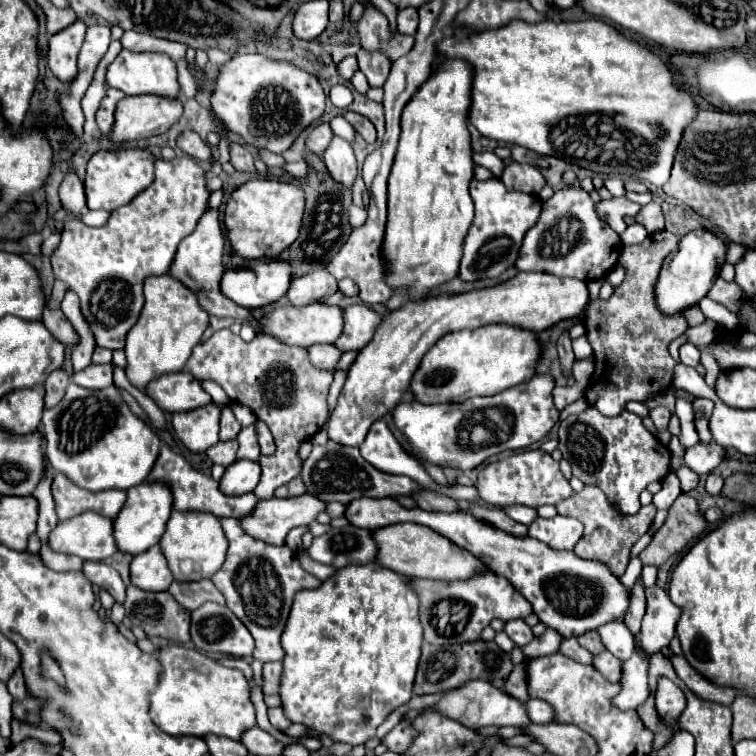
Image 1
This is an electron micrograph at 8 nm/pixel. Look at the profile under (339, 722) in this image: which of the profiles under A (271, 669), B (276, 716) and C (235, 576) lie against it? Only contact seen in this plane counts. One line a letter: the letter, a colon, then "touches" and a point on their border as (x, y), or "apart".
A: touches (279, 677)
B: touches (285, 715)
C: touches (288, 615)

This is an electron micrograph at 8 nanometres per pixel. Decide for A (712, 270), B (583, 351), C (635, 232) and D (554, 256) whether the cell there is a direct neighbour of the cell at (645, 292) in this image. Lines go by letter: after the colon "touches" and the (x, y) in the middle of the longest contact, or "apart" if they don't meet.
A: touches (656, 283)
B: touches (589, 344)
C: touches (636, 243)
D: touches (620, 253)

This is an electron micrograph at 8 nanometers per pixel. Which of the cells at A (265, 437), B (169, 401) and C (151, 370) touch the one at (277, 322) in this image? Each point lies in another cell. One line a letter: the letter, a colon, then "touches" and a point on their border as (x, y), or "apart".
A: apart
B: apart
C: apart

